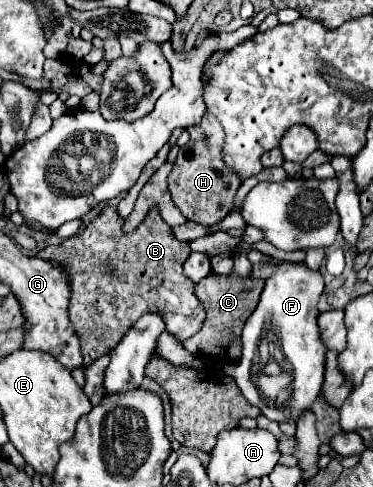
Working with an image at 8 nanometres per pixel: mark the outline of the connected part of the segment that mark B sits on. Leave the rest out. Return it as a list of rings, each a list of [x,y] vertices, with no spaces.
[[[107,205],[79,235],[65,239],[61,245],[47,245],[37,253],[37,257],[45,261],[57,261],[63,273],[69,277],[69,321],[73,323],[81,343],[83,369],[99,359],[109,347],[115,347],[115,343],[127,333],[127,329],[145,313],[155,311],[157,315],[161,315],[167,325],[167,333],[177,337],[181,343],[193,337],[205,321],[205,309],[195,297],[195,283],[191,283],[191,279],[183,275],[183,263],[191,253],[189,243],[181,243],[179,239],[175,239],[173,229],[163,223],[157,207],[151,209],[147,219],[143,219],[143,223],[133,233],[125,233],[123,223],[125,219],[117,213],[117,207]]]

